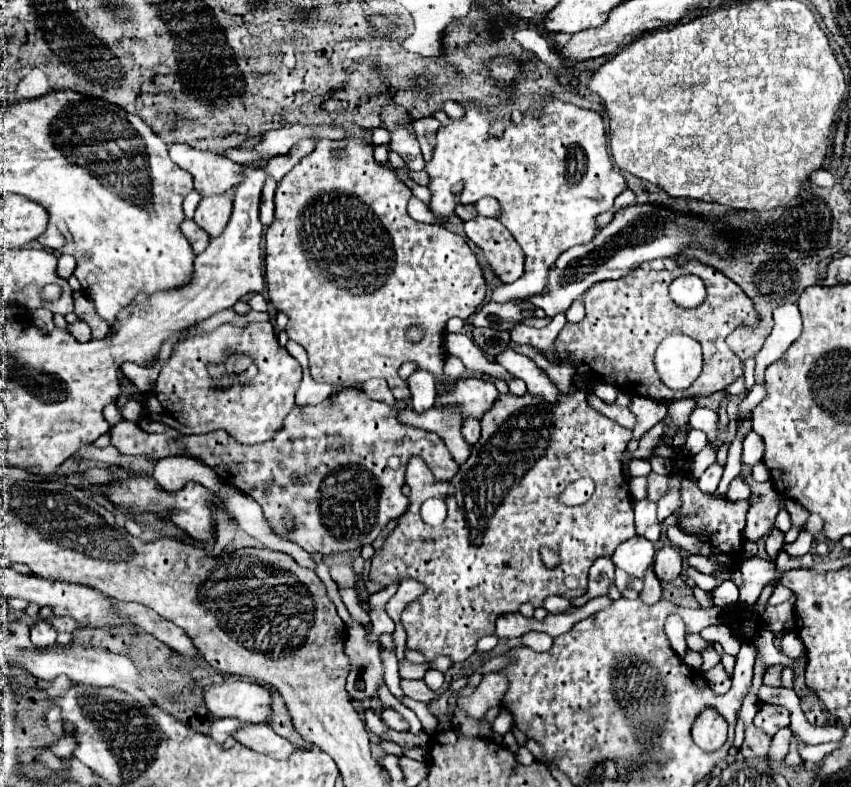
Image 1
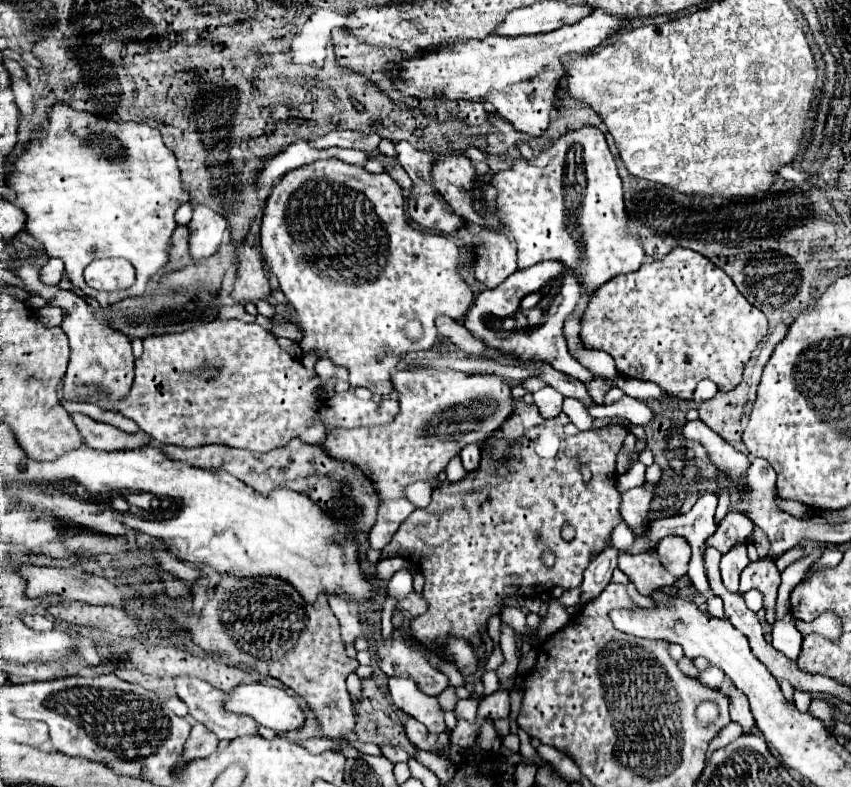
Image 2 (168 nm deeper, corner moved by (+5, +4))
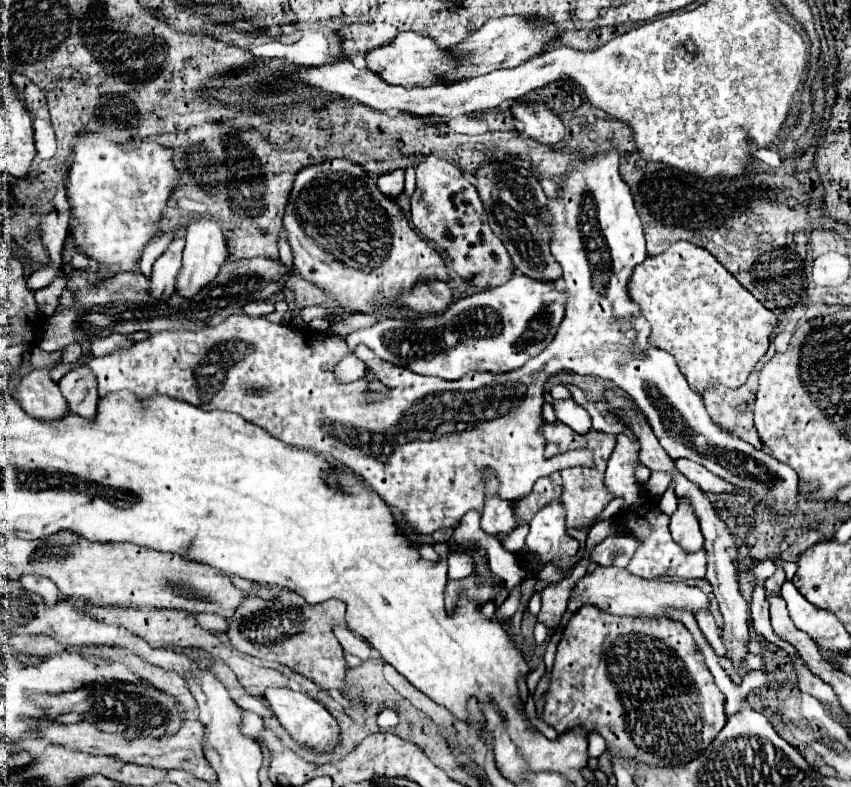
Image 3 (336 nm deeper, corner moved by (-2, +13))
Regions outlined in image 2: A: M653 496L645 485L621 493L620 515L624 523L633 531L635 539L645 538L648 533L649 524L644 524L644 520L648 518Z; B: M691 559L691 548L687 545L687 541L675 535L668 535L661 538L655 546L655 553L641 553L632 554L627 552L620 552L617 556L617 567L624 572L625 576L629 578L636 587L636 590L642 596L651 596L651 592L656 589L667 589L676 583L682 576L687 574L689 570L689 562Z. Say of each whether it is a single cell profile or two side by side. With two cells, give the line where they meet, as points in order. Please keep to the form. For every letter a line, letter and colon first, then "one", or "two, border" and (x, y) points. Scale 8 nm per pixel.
A: one
B: two, border (655, 553), (658, 561), (678, 579)

